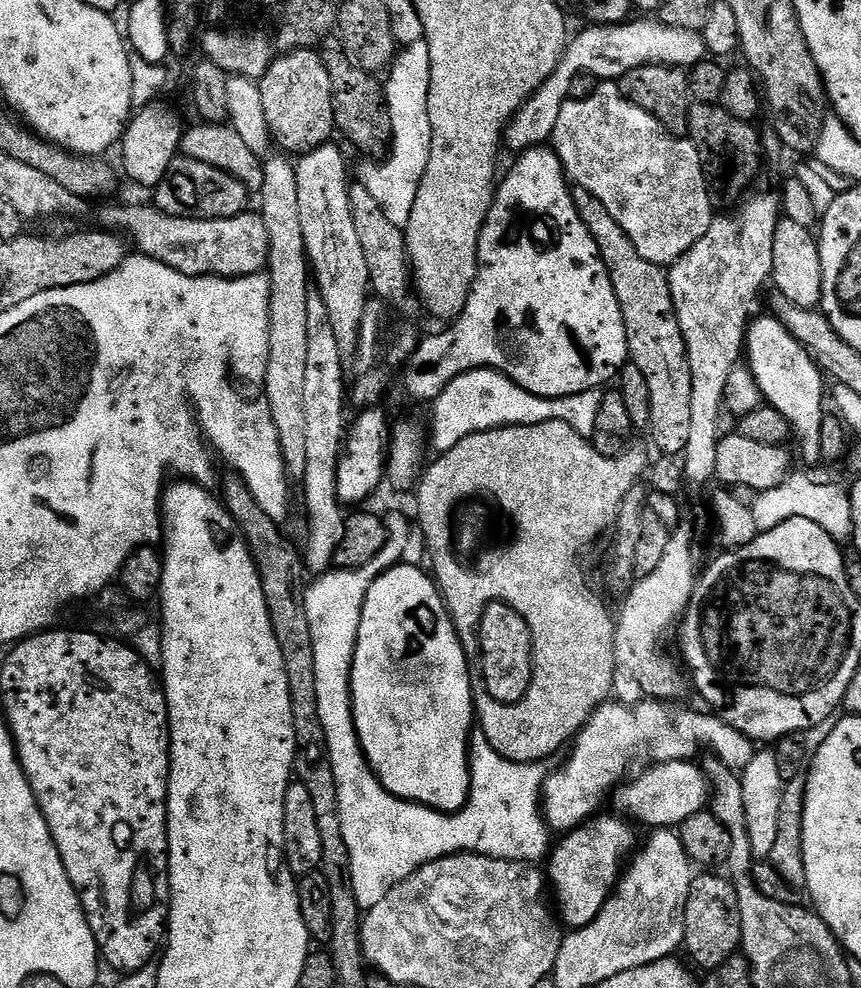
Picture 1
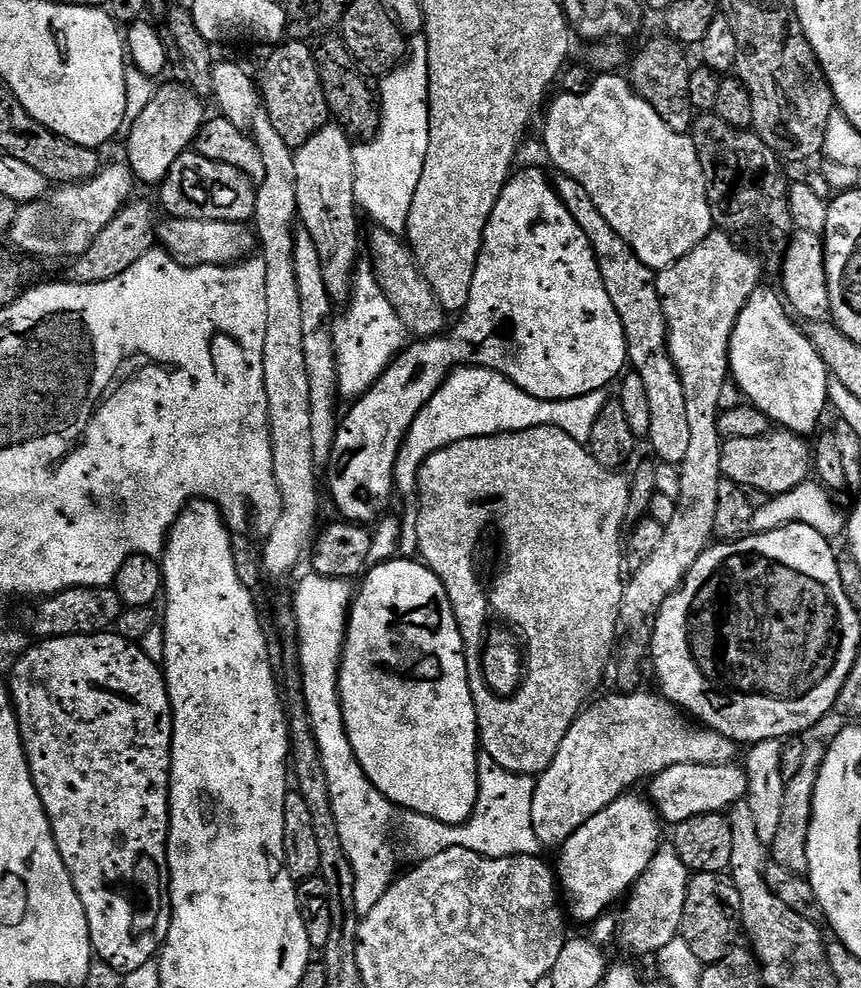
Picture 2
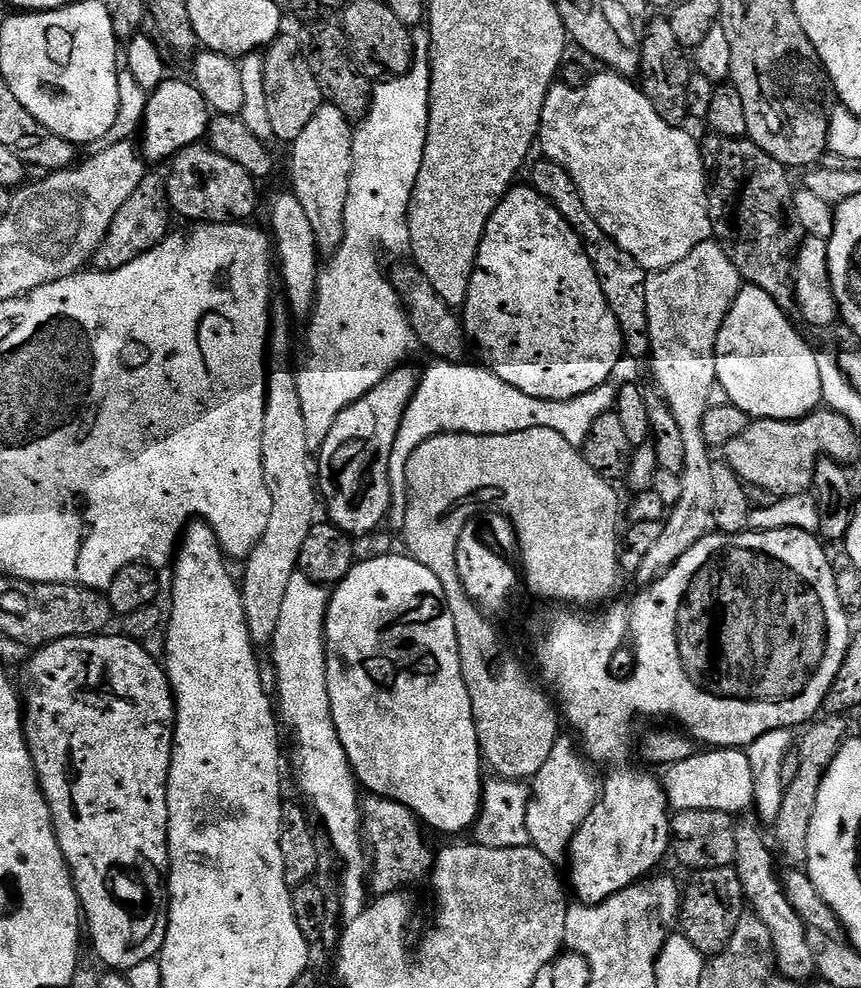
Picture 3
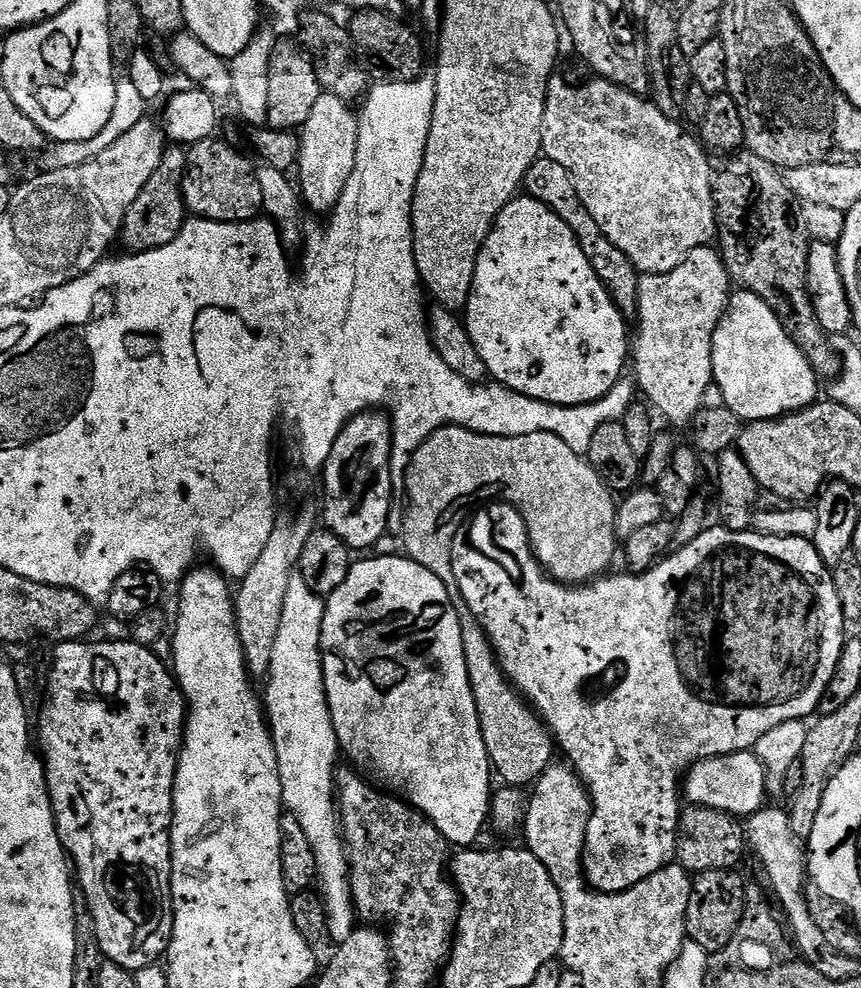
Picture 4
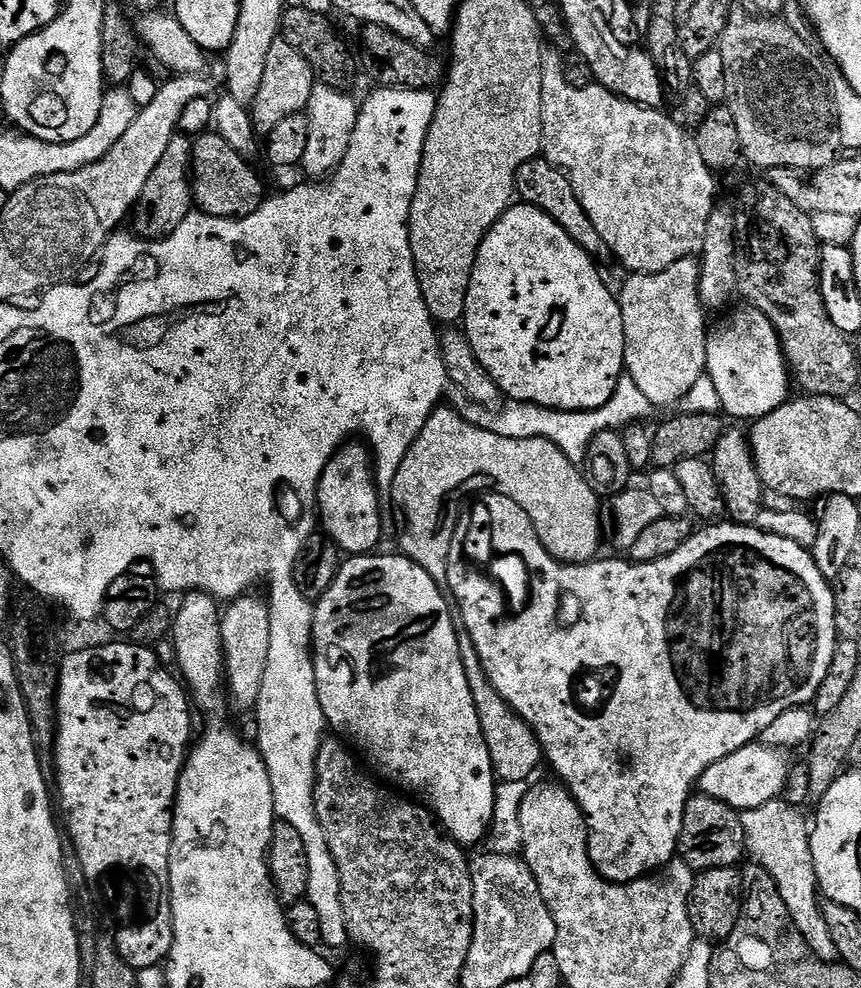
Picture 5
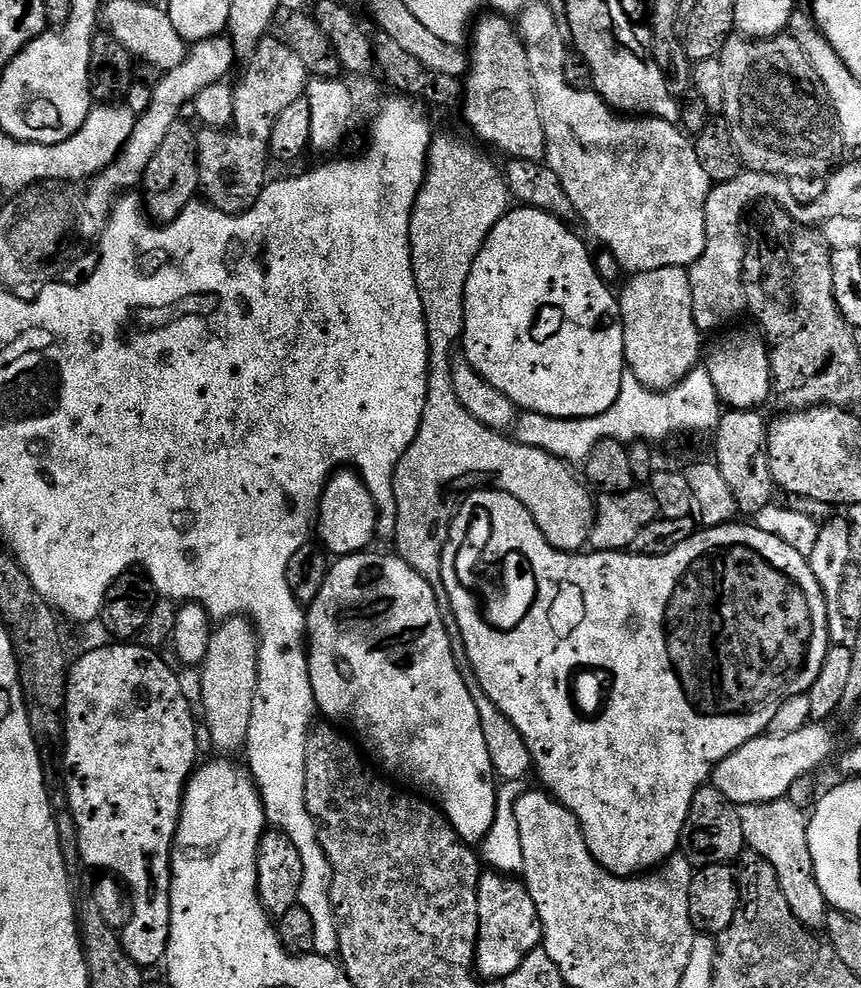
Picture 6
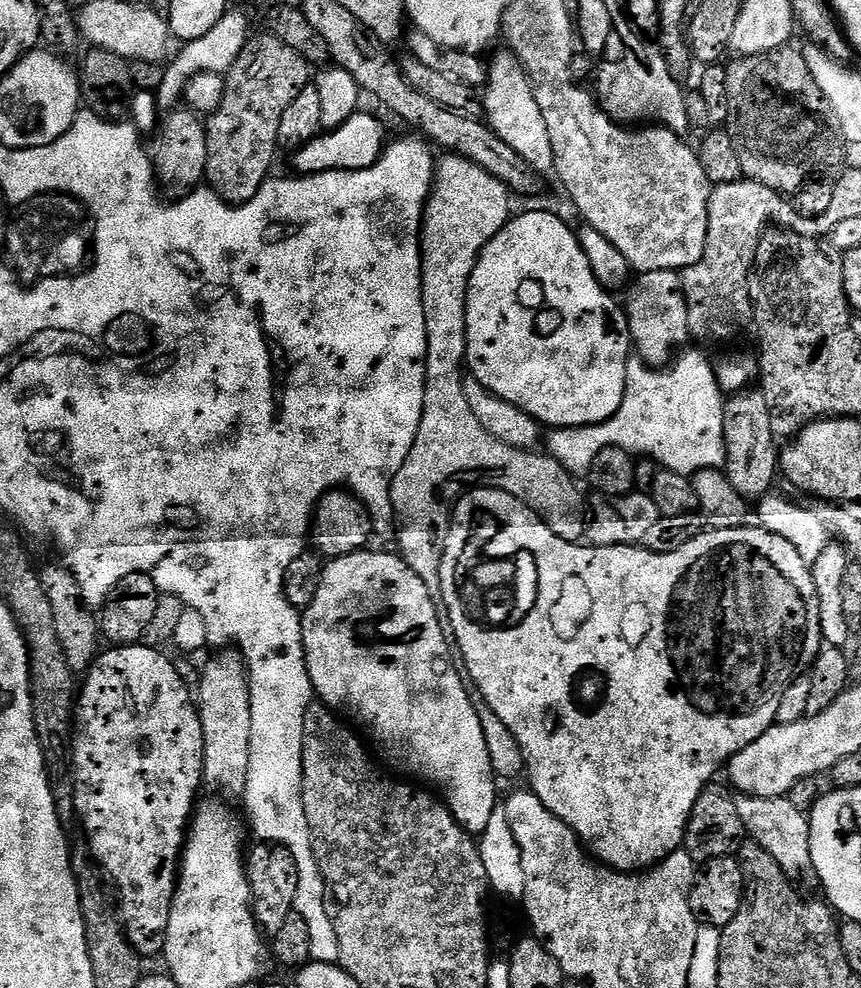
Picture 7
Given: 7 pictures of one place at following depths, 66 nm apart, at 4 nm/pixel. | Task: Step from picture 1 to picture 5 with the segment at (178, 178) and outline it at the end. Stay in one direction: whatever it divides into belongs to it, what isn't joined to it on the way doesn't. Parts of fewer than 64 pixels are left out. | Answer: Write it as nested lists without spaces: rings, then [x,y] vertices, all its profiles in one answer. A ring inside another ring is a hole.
[[[201,134],[195,137],[192,146],[192,167],[194,169],[194,204],[207,216],[227,220],[239,220],[259,210],[266,199],[264,184],[253,165],[244,160],[221,136]]]

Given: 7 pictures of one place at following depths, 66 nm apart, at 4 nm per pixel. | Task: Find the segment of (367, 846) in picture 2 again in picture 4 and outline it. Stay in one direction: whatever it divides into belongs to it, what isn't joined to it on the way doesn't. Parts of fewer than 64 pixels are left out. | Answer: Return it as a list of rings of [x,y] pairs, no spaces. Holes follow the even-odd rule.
[[[293,574],[290,578],[290,584],[286,590],[286,598],[284,599],[284,609],[282,610],[282,624],[278,626],[278,642],[274,642],[274,658],[270,662],[270,670],[266,677],[268,689],[262,692],[262,707],[266,713],[268,729],[272,731],[272,741],[276,747],[276,757],[278,758],[278,774],[282,782],[282,804],[286,809],[287,815],[298,818],[298,826],[302,826],[302,831],[306,833],[306,838],[310,838],[310,846],[314,850],[314,858],[316,859],[316,879],[318,881],[318,891],[324,899],[324,909],[328,911],[328,936],[337,945],[346,942],[346,938],[350,938],[350,934],[355,932],[358,927],[358,917],[356,915],[356,907],[352,905],[352,881],[350,879],[350,869],[348,866],[348,850],[344,847],[344,837],[338,819],[338,804],[334,797],[336,791],[336,774],[338,765],[336,765],[336,756],[341,755],[340,743],[336,741],[336,731],[332,725],[330,718],[330,706],[328,699],[324,693],[324,671],[322,670],[322,662],[320,661],[320,635],[322,634],[322,618],[324,617],[325,601],[313,594],[310,586],[304,584],[304,579],[298,574]]]

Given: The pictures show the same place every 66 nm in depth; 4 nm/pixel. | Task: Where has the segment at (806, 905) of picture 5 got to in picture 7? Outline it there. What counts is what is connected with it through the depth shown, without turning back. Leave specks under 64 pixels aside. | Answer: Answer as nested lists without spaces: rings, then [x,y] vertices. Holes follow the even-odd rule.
[[[736,796],[738,814],[742,814],[744,831],[750,837],[751,843],[756,844],[782,870],[788,875],[789,880],[797,885],[817,883],[816,872],[812,869],[810,858],[810,826],[809,817],[802,810],[798,810],[787,796],[775,796],[774,798],[758,798],[757,796]]]

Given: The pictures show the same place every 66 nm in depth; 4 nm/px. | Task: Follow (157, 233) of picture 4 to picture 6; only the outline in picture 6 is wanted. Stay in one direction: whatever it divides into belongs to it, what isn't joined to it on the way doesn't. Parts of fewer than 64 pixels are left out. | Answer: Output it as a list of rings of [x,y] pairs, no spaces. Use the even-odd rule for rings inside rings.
[[[177,122],[174,126],[170,126],[161,149],[154,156],[154,162],[150,162],[142,181],[142,189],[144,188],[145,192],[143,195],[146,197],[146,215],[149,220],[160,226],[173,224],[182,214],[182,210],[193,204],[201,191],[196,145],[197,129],[184,123]]]

